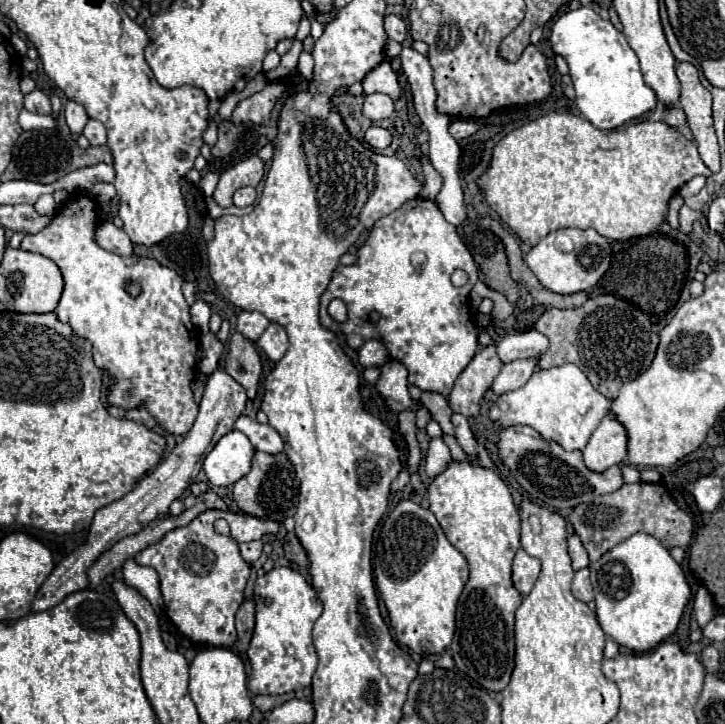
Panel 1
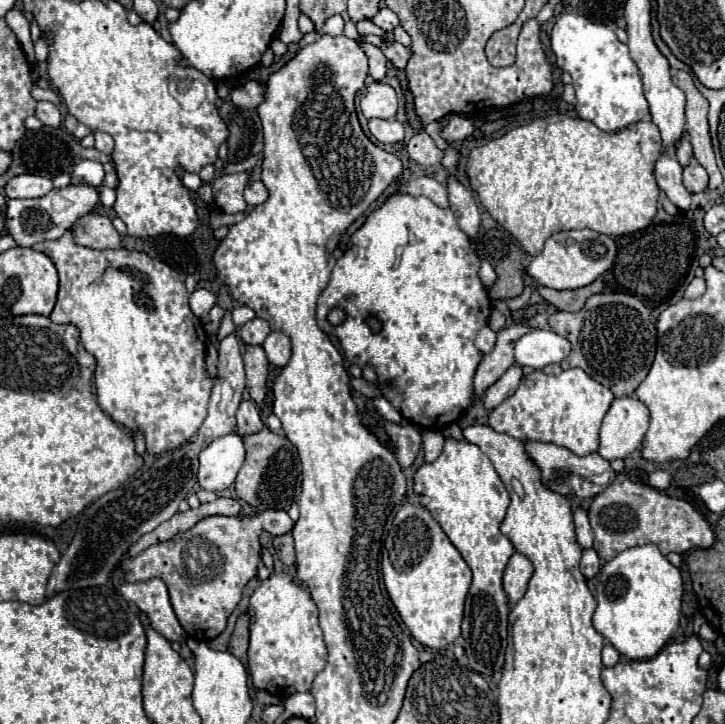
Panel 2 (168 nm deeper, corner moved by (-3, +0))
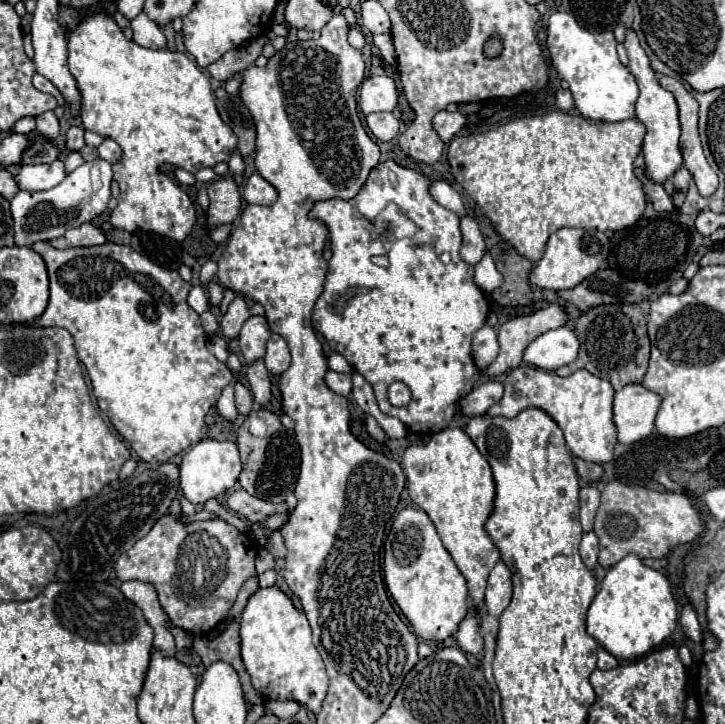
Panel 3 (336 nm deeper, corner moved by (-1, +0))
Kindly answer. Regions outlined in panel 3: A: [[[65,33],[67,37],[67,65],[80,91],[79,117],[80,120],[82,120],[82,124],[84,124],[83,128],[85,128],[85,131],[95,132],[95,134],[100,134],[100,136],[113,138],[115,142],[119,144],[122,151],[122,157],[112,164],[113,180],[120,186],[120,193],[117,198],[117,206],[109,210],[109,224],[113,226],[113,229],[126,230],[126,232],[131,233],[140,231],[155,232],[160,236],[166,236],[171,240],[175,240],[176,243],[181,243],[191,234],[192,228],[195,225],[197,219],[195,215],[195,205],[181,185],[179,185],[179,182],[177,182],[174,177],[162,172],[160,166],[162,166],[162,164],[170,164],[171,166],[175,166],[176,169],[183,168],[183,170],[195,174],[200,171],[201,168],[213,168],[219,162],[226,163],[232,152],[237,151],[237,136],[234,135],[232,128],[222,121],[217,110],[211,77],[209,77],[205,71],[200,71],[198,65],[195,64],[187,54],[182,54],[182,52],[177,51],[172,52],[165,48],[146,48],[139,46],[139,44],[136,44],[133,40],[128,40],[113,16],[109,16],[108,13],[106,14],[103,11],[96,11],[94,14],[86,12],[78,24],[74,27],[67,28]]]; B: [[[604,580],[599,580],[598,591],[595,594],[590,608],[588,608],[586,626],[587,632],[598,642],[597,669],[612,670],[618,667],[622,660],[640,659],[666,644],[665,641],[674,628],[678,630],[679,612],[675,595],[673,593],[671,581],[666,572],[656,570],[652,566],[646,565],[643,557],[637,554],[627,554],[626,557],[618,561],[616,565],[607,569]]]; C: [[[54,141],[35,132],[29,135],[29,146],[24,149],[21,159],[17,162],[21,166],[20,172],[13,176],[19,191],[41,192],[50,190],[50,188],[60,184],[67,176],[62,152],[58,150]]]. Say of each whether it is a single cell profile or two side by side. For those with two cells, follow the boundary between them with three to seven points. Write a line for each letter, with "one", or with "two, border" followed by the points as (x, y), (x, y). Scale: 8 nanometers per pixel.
A: one
B: two, border (599, 646), (605, 647), (620, 661)
C: two, border (61, 159), (56, 159), (52, 163), (36, 163), (21, 166)

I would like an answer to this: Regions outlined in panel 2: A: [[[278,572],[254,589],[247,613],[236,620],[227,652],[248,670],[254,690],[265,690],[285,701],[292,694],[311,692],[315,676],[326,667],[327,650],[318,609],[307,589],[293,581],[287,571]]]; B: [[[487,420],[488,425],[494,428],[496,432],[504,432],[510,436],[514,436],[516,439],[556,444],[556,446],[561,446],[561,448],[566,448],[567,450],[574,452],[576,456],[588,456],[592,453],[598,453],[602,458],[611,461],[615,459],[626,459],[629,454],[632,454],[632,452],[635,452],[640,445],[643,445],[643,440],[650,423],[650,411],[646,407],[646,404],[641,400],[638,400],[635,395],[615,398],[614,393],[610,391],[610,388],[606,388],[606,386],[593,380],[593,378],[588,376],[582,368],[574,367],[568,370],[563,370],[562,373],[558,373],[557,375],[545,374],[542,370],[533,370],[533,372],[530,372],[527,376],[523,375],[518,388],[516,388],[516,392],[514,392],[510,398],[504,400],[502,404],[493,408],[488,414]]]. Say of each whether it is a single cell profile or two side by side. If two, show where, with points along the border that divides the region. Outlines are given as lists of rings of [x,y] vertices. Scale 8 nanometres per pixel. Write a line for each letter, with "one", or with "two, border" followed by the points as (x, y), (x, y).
A: two, border (247, 613), (249, 616), (249, 639), (246, 650), (248, 669)
B: two, border (615, 398), (603, 415), (600, 424), (598, 452)

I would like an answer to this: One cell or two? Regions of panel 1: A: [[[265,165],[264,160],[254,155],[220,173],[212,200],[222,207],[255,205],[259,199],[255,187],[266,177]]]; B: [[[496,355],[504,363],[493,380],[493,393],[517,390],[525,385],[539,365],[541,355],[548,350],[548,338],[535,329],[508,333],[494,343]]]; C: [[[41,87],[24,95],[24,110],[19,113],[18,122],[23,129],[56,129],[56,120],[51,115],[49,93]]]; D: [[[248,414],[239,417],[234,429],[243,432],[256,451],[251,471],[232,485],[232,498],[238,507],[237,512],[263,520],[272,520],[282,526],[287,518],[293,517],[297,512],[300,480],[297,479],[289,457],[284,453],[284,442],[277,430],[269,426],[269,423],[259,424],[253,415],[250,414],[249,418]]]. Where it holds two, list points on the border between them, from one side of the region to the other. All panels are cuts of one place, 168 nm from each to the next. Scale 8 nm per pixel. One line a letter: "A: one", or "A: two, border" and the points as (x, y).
A: two, border (254, 187), (250, 185), (239, 187), (232, 194), (233, 204)
B: two, border (540, 355), (519, 357), (504, 363)
C: two, border (24, 110), (27, 109), (35, 113), (50, 115)
D: two, border (256, 451), (260, 450), (268, 454), (283, 453)

